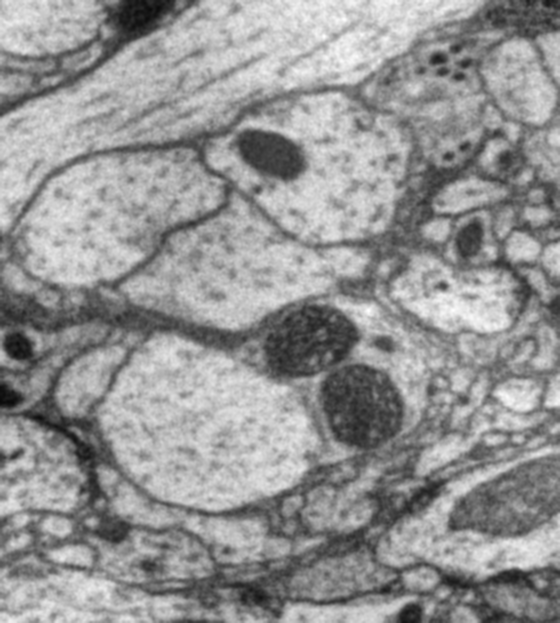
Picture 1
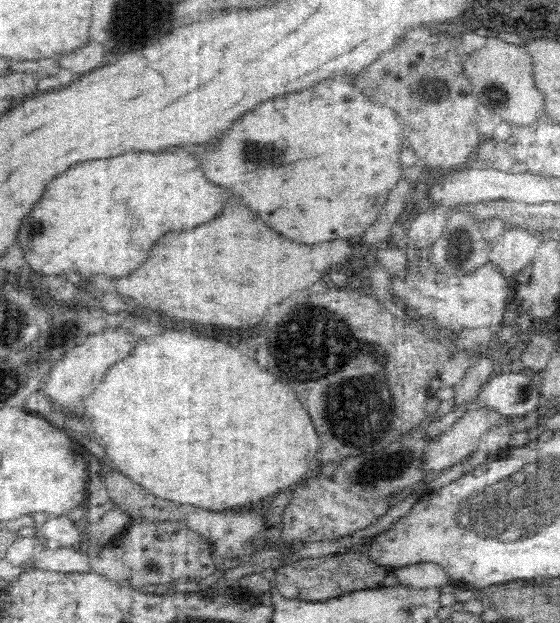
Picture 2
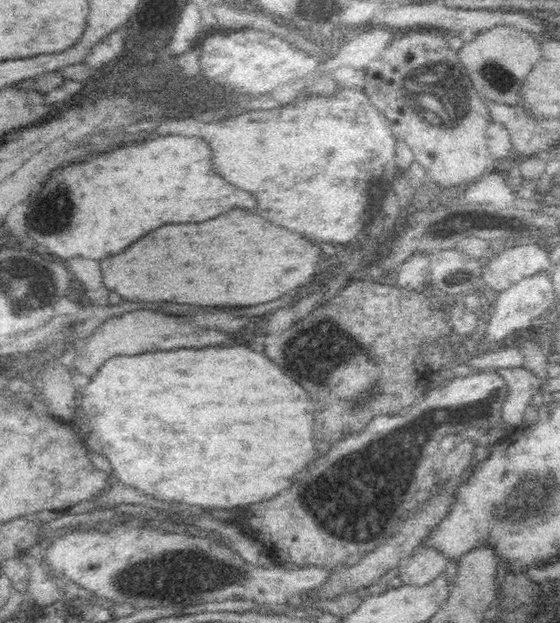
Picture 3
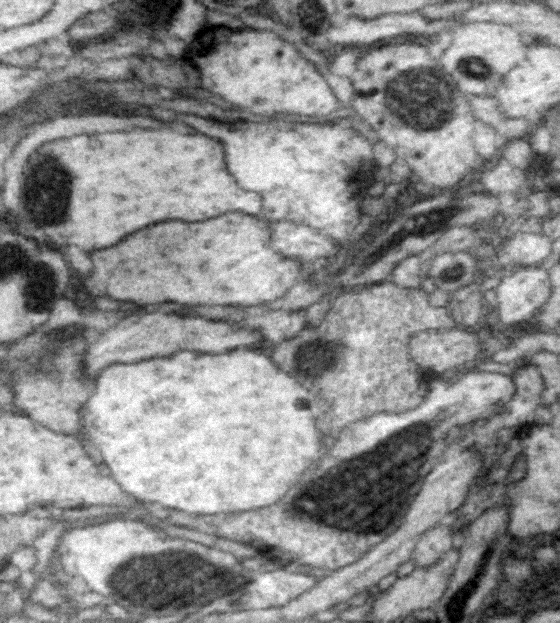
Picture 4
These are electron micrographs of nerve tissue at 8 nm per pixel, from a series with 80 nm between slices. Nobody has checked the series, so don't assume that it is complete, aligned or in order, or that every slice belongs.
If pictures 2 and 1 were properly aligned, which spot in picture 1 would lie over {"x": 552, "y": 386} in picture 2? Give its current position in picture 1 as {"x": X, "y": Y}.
{"x": 557, "y": 389}

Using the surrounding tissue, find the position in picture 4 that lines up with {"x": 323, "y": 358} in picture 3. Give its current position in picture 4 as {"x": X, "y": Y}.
{"x": 323, "y": 362}

